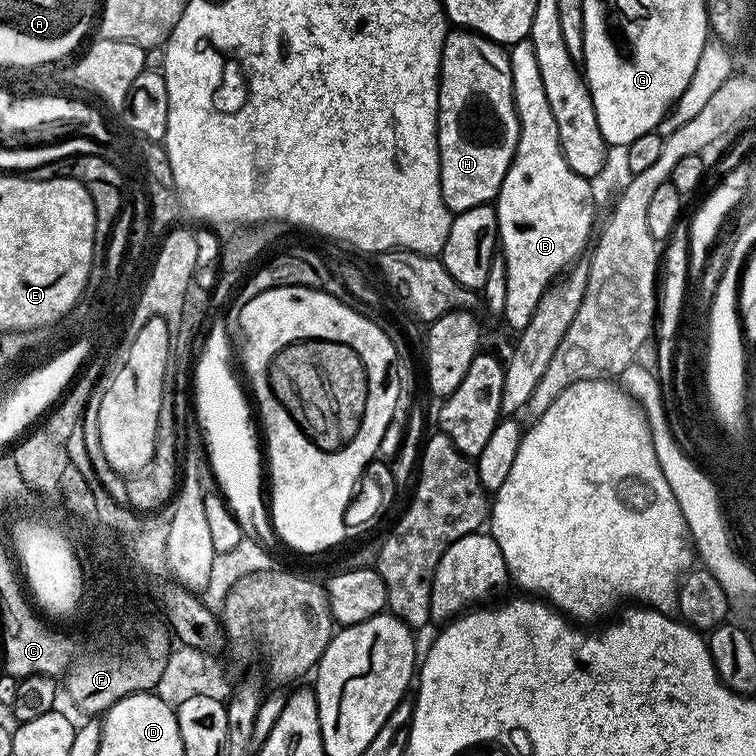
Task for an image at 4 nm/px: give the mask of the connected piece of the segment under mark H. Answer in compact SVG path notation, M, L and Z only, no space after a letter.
M449 31L442 46L438 91L436 145L440 147L440 189L446 206L455 214L495 201L500 193L502 178L506 178L506 170L510 170L510 162L516 153L520 123L514 106L508 52L474 31Z

